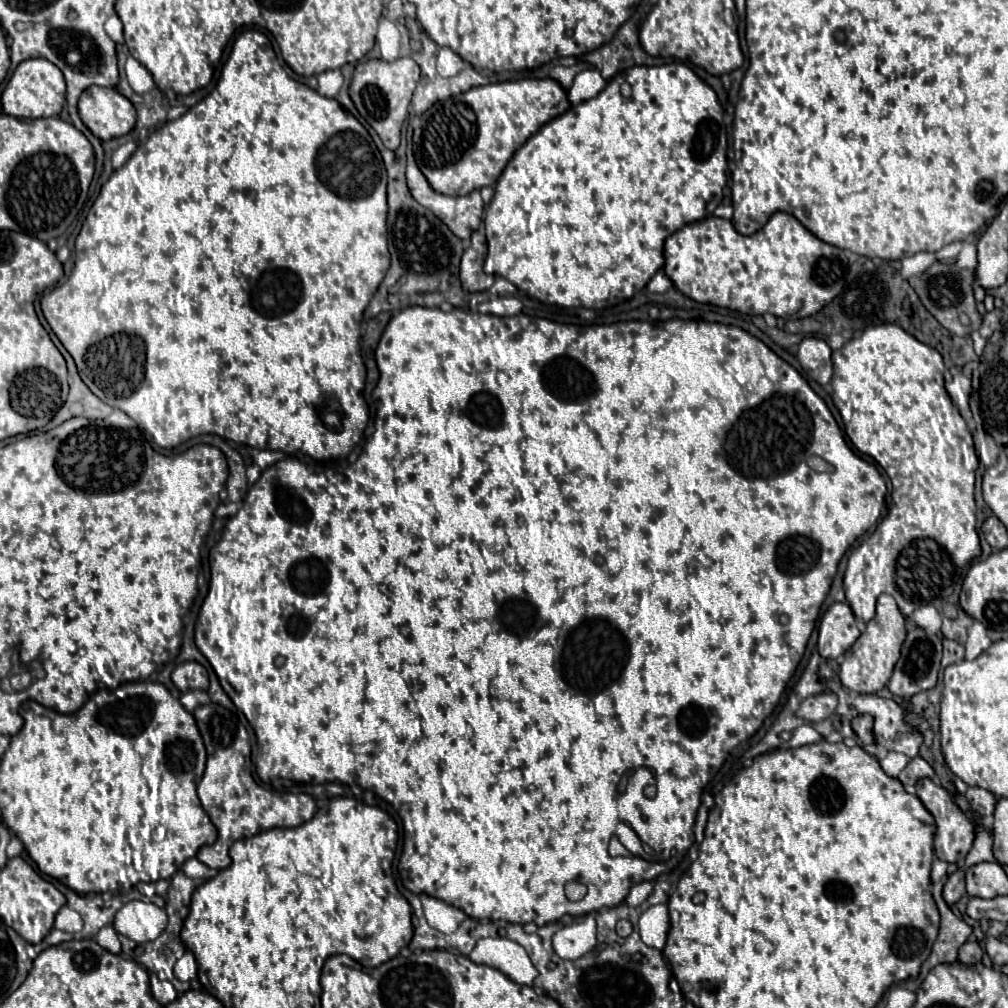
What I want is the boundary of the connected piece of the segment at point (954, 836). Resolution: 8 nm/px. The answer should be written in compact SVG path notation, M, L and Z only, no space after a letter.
M920 779L916 783L916 795L924 803L924 807L932 813L934 823L936 823L936 833L934 833L936 857L946 861L946 863L958 863L960 865L964 861L964 857L968 855L968 851L972 847L972 839L974 839L974 825L972 825L970 817L958 809L958 805L954 803L952 795L946 789L934 785L930 779Z

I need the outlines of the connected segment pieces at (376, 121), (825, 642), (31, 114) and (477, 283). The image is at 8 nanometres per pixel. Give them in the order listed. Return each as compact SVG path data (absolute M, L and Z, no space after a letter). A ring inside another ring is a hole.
M400 57L392 63L370 59L366 63L356 65L354 77L350 83L350 99L354 101L358 113L368 121L368 125L378 133L386 149L398 149L400 145L400 129L408 115L408 103L412 91L420 77L420 65L412 57Z
M834 603L820 621L818 653L826 659L836 659L858 639L858 635L860 631L848 603Z
M26 59L12 73L6 89L2 91L2 107L6 115L22 119L54 117L62 111L66 99L66 83L62 71L48 59Z
M474 231L460 261L462 289L470 293L490 289L490 285L494 283L494 277L484 273L482 269L484 259L486 259L486 237L480 231Z

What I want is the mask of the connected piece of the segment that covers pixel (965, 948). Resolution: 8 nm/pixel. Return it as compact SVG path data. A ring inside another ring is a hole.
M966 941L966 943L960 947L960 951L958 951L958 959L960 959L962 963L966 963L966 965L982 963L982 955L984 955L982 947L980 947L978 943L970 943L970 941Z

